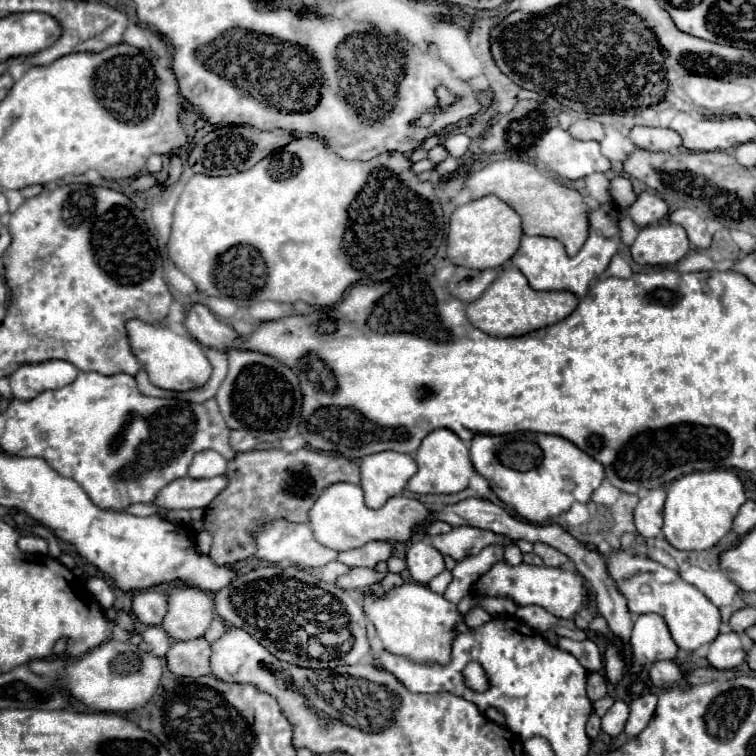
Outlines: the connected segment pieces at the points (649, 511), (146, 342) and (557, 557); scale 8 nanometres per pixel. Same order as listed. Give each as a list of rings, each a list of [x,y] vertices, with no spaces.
[[[650,489],[634,509],[634,525],[642,537],[656,537],[662,531],[662,509],[666,493],[664,489]]]
[[[128,321],[126,325],[130,335],[130,345],[136,359],[144,365],[150,381],[168,391],[192,391],[208,383],[212,375],[212,365],[204,355],[204,347],[196,343],[190,335],[178,335],[168,327],[154,327],[144,321]]]
[[[536,543],[536,555],[542,557],[542,561],[548,567],[564,567],[564,565],[568,565],[568,557],[564,553],[560,553],[558,549],[548,547],[544,543]]]

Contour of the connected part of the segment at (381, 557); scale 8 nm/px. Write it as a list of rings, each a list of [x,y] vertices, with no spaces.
[[[372,541],[356,551],[338,553],[338,561],[346,563],[350,567],[374,567],[376,563],[388,561],[392,547],[394,545],[388,541]]]

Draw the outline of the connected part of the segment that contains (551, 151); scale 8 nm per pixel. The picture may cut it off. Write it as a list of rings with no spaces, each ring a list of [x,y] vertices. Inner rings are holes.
[[[562,127],[544,133],[536,147],[536,155],[546,169],[572,181],[610,169],[610,161],[600,151],[600,143],[578,141]]]

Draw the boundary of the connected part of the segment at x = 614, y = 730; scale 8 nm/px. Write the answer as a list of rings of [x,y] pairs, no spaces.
[[[618,699],[618,701],[606,711],[606,715],[602,717],[602,731],[606,731],[610,737],[618,737],[618,735],[624,731],[624,727],[626,727],[628,715],[630,715],[628,703]]]

